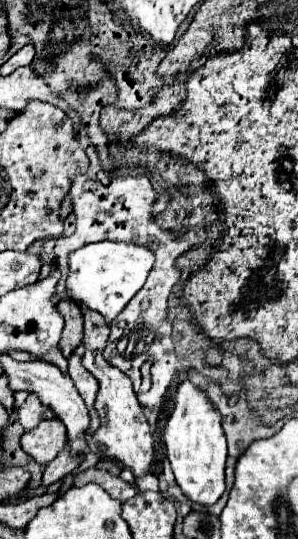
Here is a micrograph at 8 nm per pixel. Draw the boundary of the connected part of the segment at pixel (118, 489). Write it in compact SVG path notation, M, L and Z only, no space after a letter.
M88 468L88 470L80 472L80 474L76 474L72 486L84 486L84 484L90 484L90 482L102 486L110 496L114 496L120 502L132 498L138 492L138 488L134 484L128 484L120 476L112 476L110 472L98 470L98 468Z

